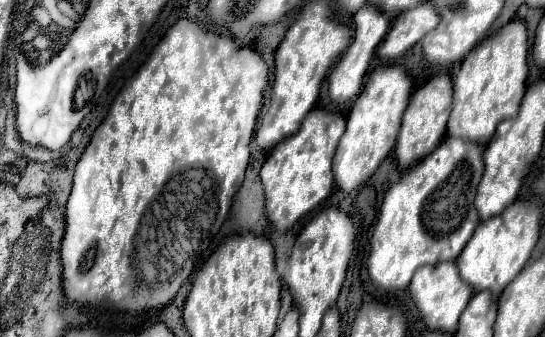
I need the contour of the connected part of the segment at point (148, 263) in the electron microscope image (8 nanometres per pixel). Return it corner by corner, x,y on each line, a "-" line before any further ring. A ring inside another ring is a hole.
178,20
162,38
162,42
154,48
146,64
140,68
136,78
116,96
106,120
96,128
92,134
90,144
86,146
82,158
76,164
74,172
74,184
72,192
66,204
66,232
60,246
60,258
62,258
62,286
64,294
70,302
76,304
90,304
100,306
106,300
112,302
114,308
120,308
124,312
146,312
150,308
162,310
166,304
174,300
182,284
188,280
188,276
194,272
198,262
204,258
206,250
212,244
212,238
218,234
220,226
224,224
228,210
232,206
232,198
238,192
238,188
244,182
244,172
250,160
250,138
254,134
256,118
262,108
264,88
268,84
268,66
262,60
262,56
252,50
250,46
232,50
232,40
224,38
220,40
218,34
210,34
206,28
198,26
194,20
-
88,252
94,252
94,262
88,270
82,270
82,260

